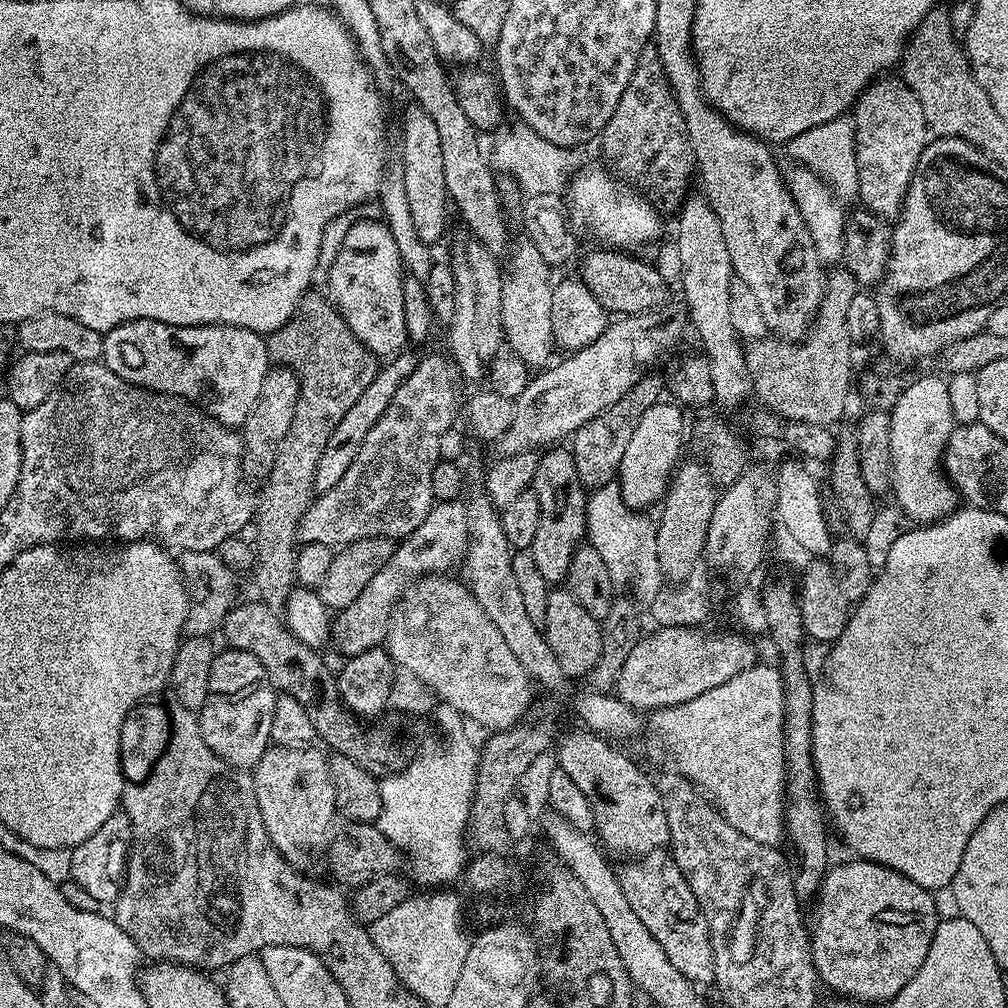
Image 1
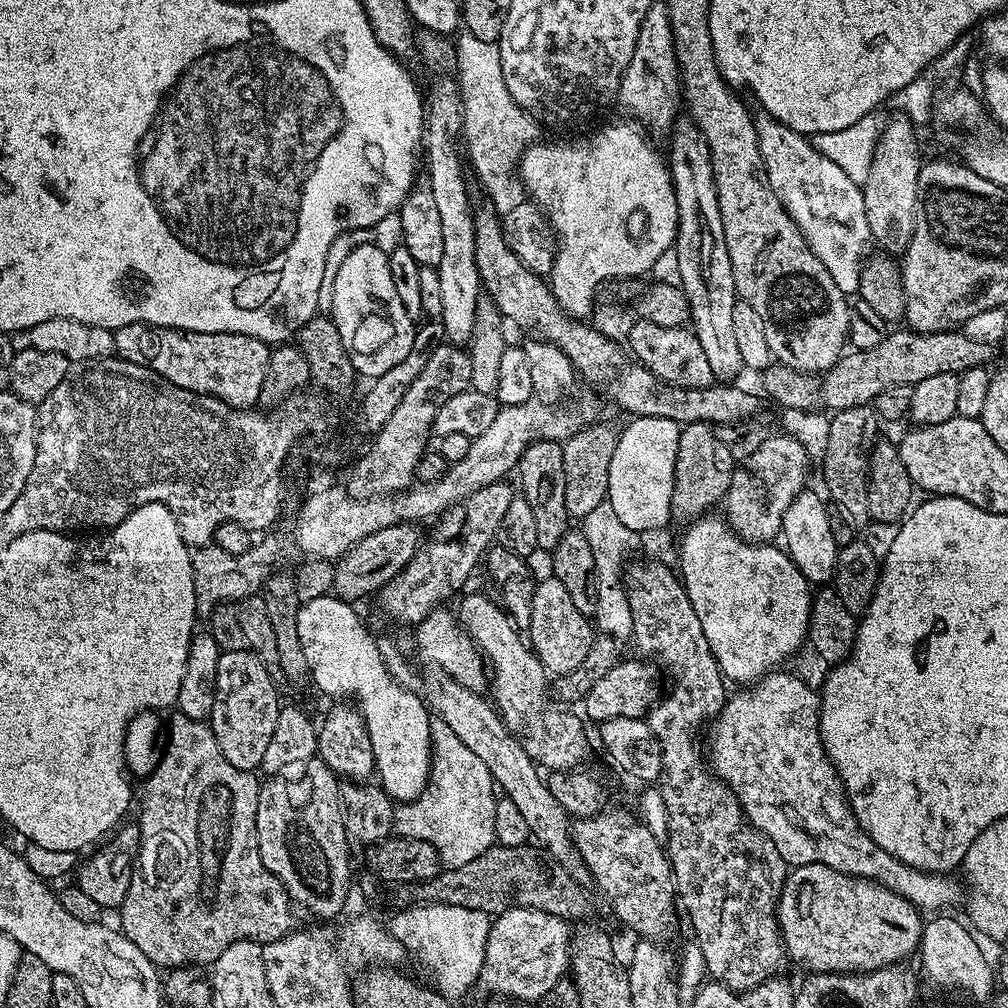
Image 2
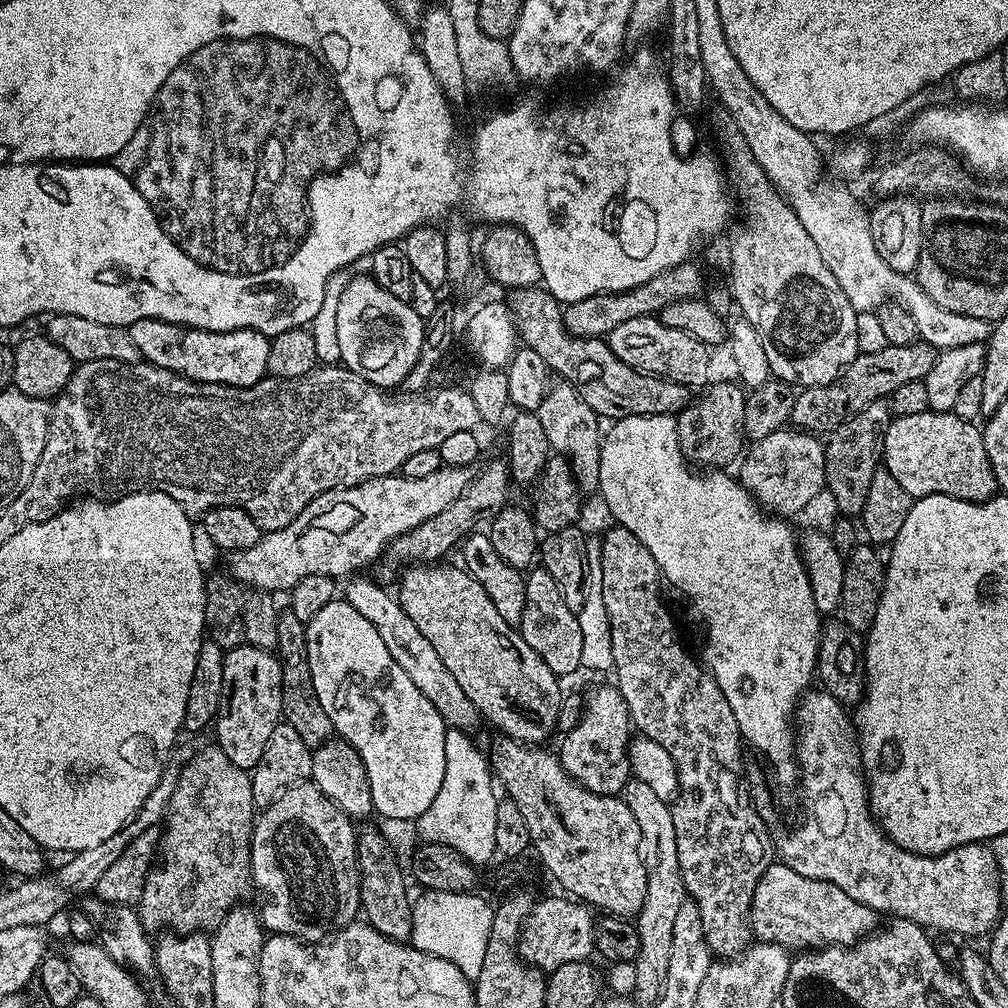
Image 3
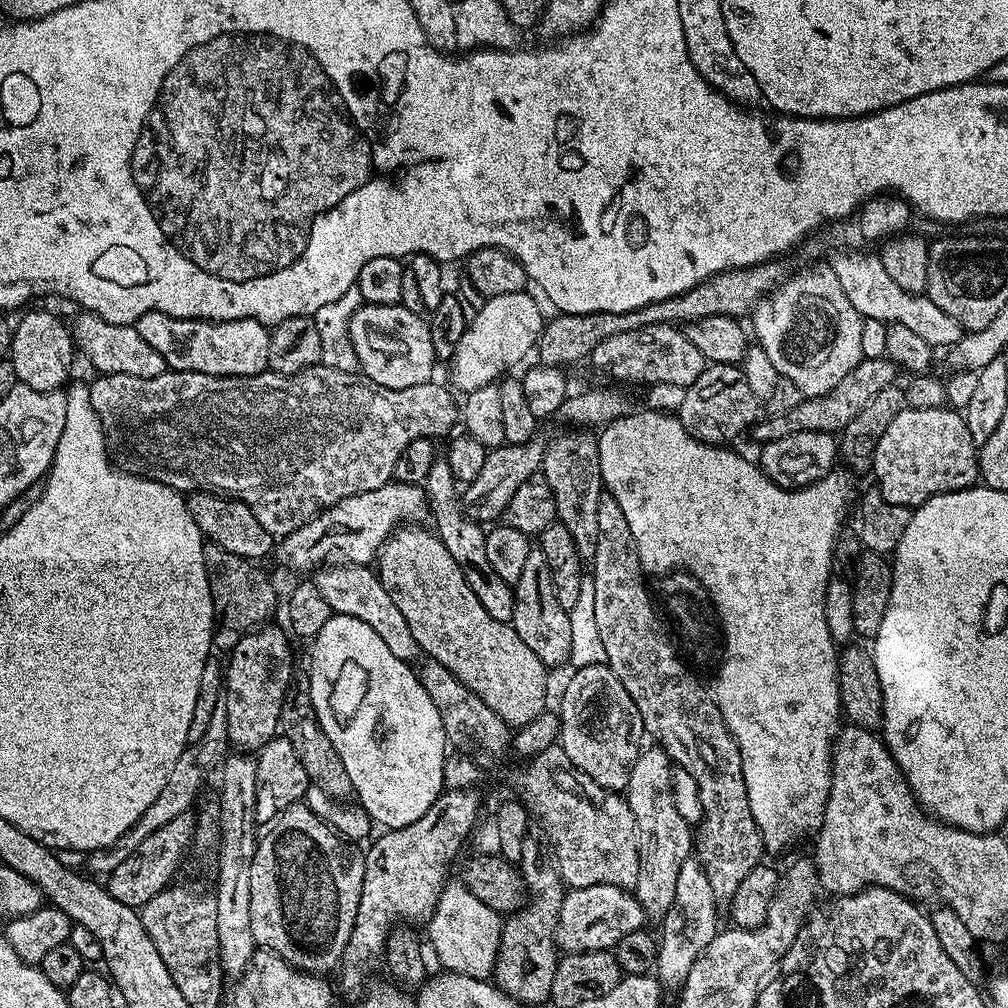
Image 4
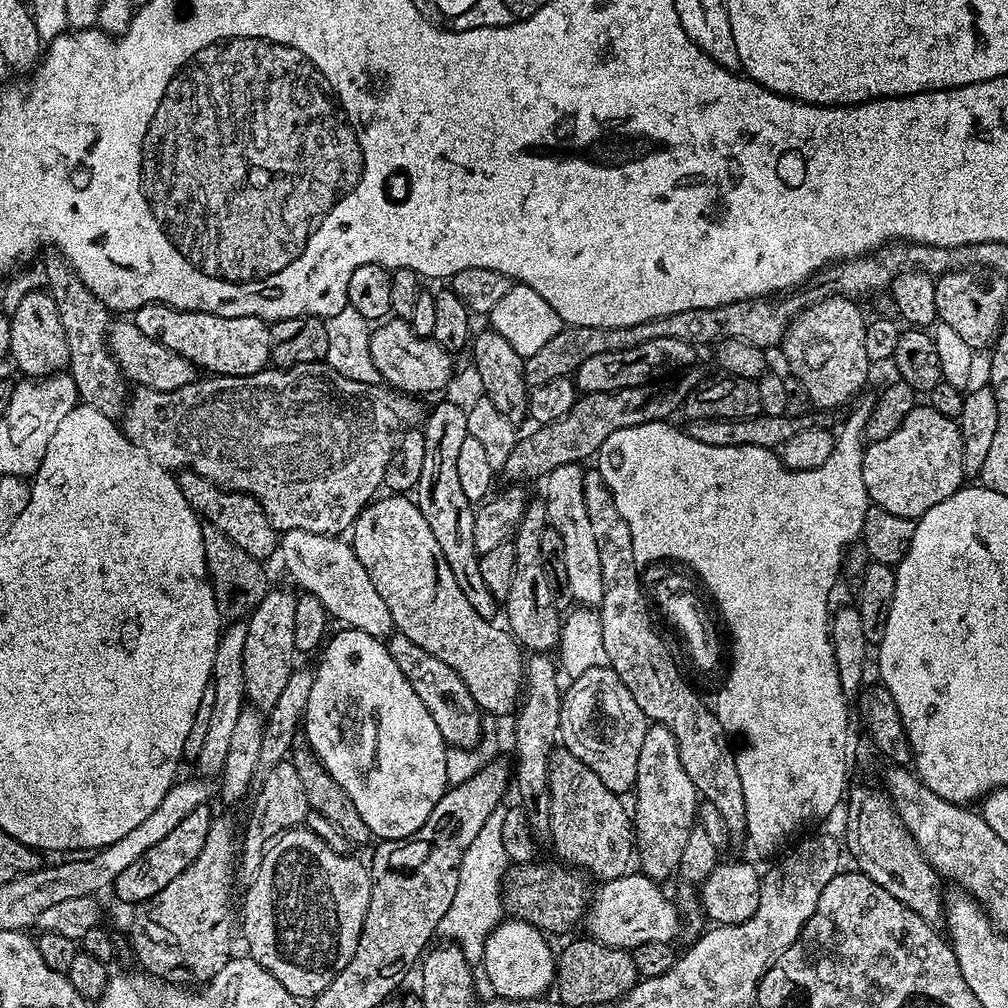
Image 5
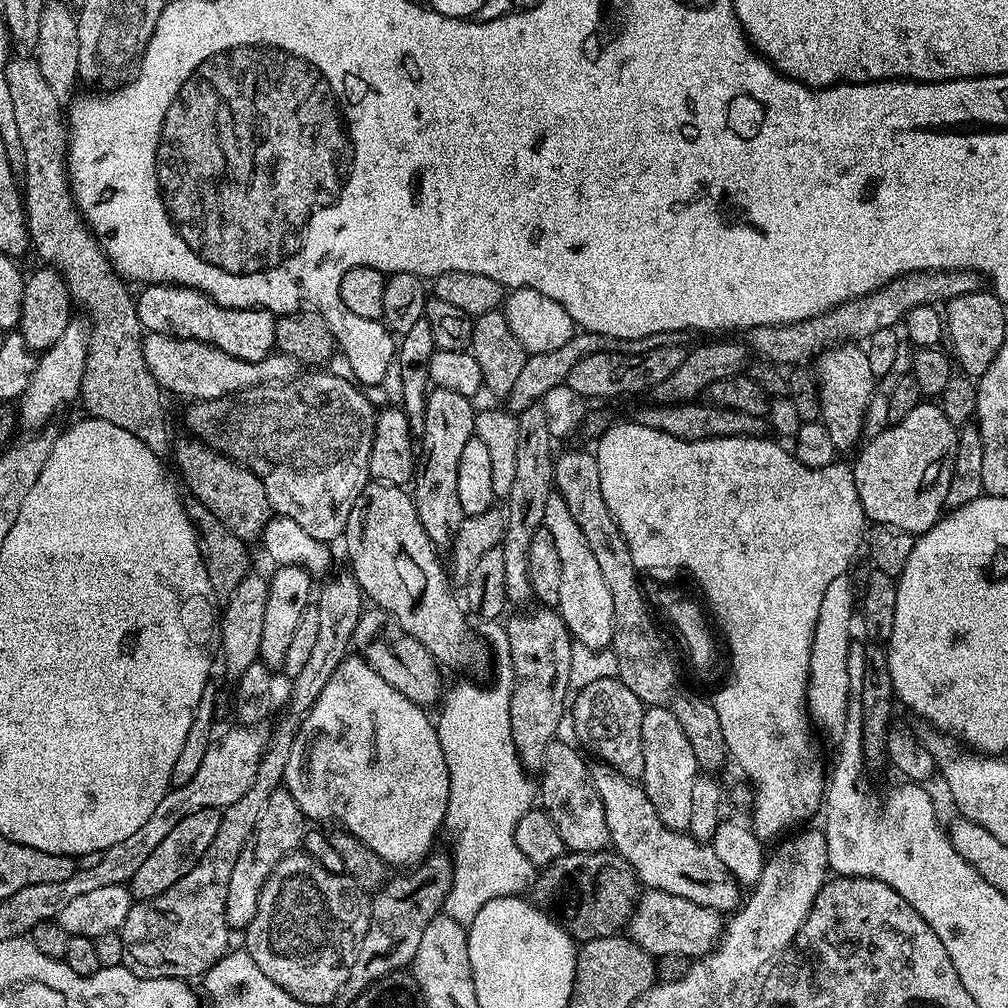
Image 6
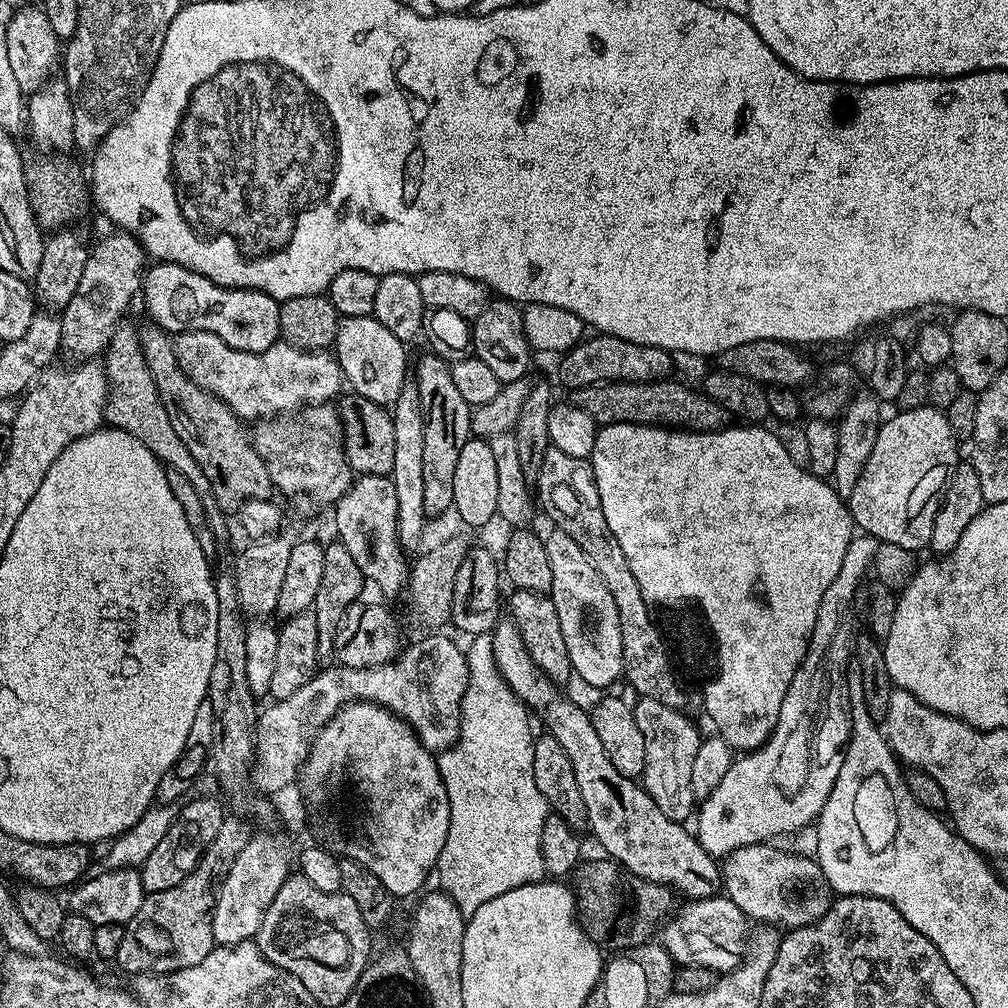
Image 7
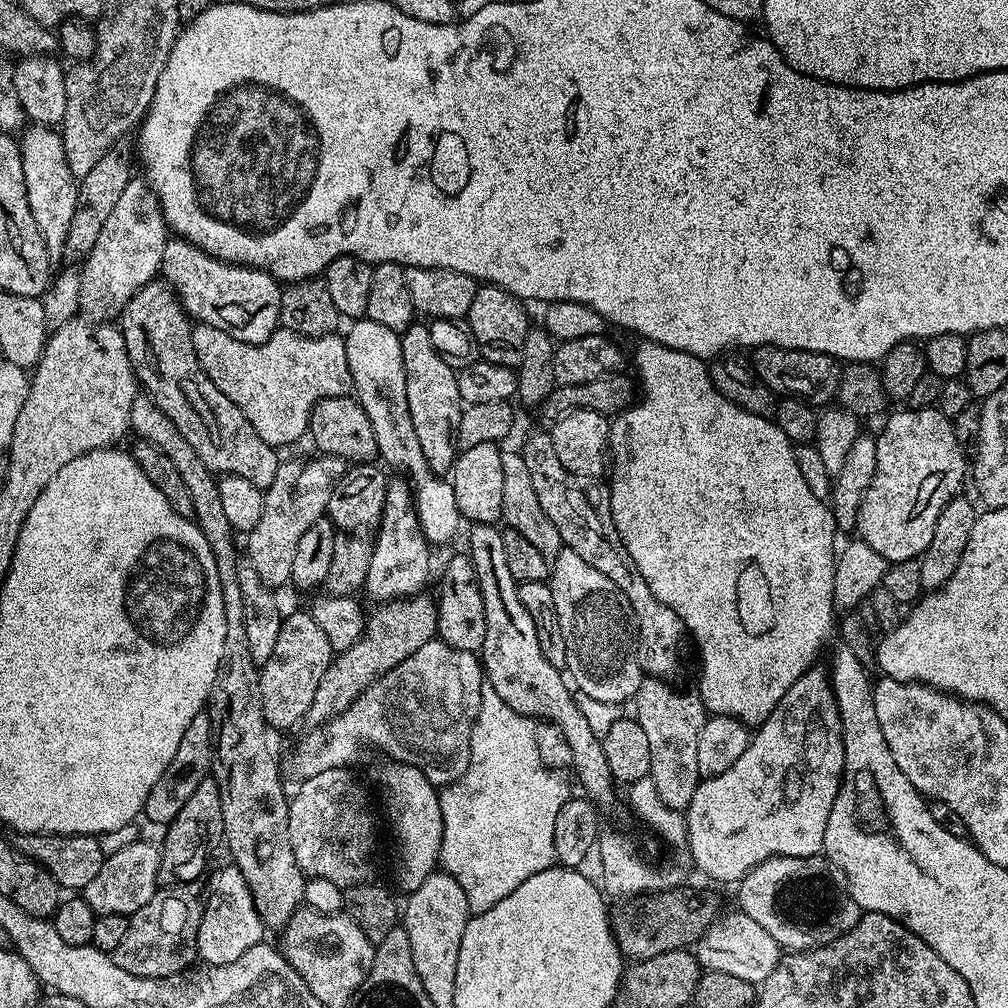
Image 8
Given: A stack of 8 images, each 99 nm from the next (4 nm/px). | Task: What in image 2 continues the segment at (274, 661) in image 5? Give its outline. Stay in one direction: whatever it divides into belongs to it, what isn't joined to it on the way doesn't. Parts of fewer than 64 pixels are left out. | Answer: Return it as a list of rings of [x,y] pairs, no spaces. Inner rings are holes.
[[[221,651],[218,658],[218,682],[214,710],[210,717],[210,727],[214,738],[218,738],[218,746],[222,746],[222,754],[230,766],[238,766],[242,772],[255,773],[260,768],[262,757],[266,754],[266,746],[274,735],[274,725],[278,722],[278,714],[282,707],[280,696],[276,693],[276,684],[272,681],[269,665],[253,652]]]

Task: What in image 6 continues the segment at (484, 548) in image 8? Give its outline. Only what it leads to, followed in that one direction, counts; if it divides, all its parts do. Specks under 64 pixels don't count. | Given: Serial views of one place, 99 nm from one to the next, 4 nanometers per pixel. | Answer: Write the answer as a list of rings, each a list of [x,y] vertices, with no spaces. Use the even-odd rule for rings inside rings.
[[[606,763],[593,765],[590,768],[592,785],[604,807],[611,847],[633,868],[637,881],[645,889],[662,890],[678,898],[695,900],[721,914],[731,913],[741,903],[742,888],[726,866],[717,863],[715,854],[711,850],[705,851],[696,868],[696,851],[702,848],[701,841],[687,832],[675,832],[666,827],[662,818],[658,818],[658,810],[654,810],[654,802],[650,802],[635,779],[614,771]]]

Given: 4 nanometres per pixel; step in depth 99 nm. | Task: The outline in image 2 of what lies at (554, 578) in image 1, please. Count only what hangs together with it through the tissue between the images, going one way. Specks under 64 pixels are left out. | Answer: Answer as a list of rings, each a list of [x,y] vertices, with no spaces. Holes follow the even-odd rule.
[[[536,440],[522,454],[518,465],[518,477],[522,498],[530,502],[534,510],[534,527],[538,533],[537,549],[551,550],[558,546],[562,534],[570,530],[570,517],[564,501],[566,478],[564,474],[564,446],[558,440]]]

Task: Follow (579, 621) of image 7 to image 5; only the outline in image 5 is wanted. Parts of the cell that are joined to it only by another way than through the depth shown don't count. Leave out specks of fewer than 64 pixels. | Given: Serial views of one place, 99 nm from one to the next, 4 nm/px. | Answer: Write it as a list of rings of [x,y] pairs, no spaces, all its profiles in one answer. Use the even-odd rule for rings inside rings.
[[[580,464],[558,466],[543,477],[542,499],[549,525],[562,534],[563,553],[566,554],[566,576],[570,578],[570,594],[580,606],[598,606],[602,602],[602,562],[598,558],[598,542],[590,526],[590,510],[584,493],[585,469]]]

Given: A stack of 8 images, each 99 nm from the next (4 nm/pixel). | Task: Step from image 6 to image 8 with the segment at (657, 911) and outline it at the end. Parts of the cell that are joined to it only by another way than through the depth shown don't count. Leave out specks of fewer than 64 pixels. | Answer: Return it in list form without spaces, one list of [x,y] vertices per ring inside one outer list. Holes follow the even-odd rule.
[[[739,910],[725,911],[718,919],[702,933],[694,945],[696,961],[701,969],[722,974],[734,974],[734,978],[742,978],[753,986],[764,983],[764,979],[778,966],[782,949],[754,918]]]

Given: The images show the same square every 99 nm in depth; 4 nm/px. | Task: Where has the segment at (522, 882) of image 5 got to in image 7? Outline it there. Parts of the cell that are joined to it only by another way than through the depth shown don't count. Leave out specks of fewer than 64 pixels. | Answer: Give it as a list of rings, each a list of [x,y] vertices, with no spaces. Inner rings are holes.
[[[611,858],[603,859],[585,859],[574,872],[576,911],[584,933],[609,953],[625,952],[627,948],[649,943],[661,925],[673,915],[672,889],[667,884],[638,878]]]

